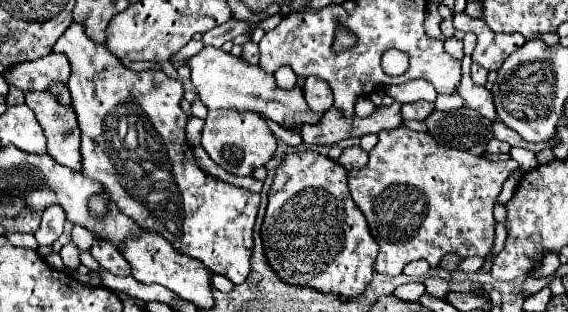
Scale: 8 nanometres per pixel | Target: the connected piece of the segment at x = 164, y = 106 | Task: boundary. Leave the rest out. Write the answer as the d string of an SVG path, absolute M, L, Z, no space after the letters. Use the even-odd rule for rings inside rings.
M71 24L65 34L55 42L53 46L55 52L61 52L61 54L67 54L67 60L71 64L71 78L67 82L69 86L69 92L71 92L71 98L73 98L73 108L75 108L75 114L77 114L77 122L79 122L79 128L81 128L81 158L83 158L83 174L95 182L99 182L103 186L103 192L99 194L93 194L91 200L89 200L89 210L99 216L99 214L107 214L107 208L111 202L115 202L115 206L125 214L129 216L131 220L135 220L135 224L141 228L141 230L153 230L153 232L159 232L163 238L167 238L179 252L191 256L191 258L197 258L201 262L205 262L205 266L209 270L213 270L215 274L221 274L225 278L229 278L231 282L235 284L243 284L251 272L251 254L253 254L253 224L255 224L255 218L257 218L257 210L259 210L259 194L253 194L249 190L243 190L243 188L237 188L233 184L225 184L223 180L215 178L215 176L209 176L205 174L195 158L187 152L191 152L187 140L185 140L185 126L187 126L187 114L181 110L181 98L183 98L183 86L179 80L173 80L169 76L165 76L163 72L157 72L157 70L143 70L143 72L135 72L135 70L129 70L125 68L113 54L107 54L107 48L103 44L97 44L93 40L87 38L85 34L85 28L81 24ZM127 134L135 134L135 138L127 140Z

